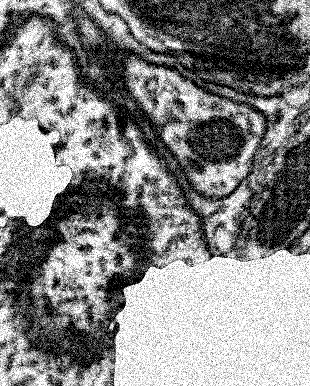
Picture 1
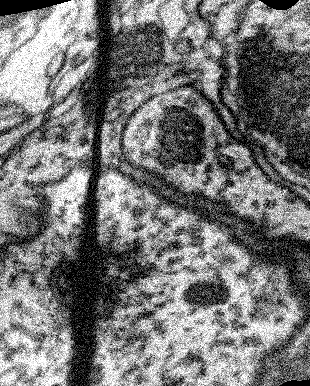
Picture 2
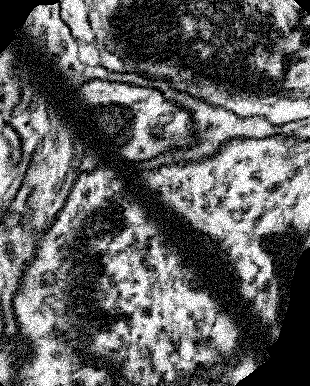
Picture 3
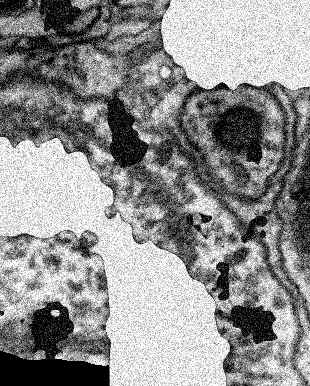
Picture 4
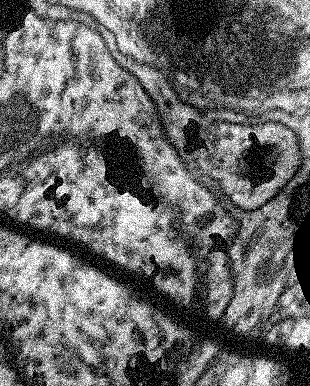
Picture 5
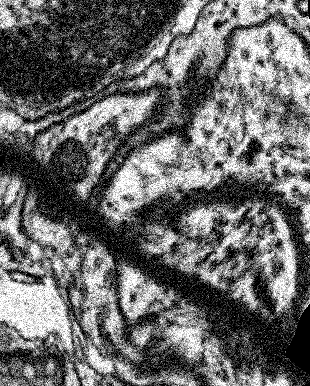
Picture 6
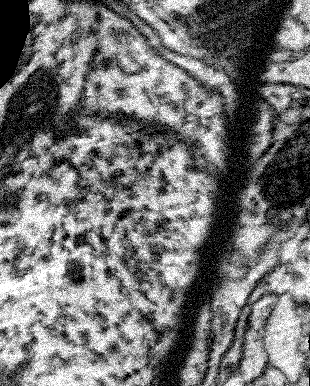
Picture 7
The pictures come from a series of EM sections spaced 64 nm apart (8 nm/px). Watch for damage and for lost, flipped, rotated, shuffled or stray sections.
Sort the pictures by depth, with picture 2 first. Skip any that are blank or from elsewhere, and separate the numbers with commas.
2, 1, 6, 3, 4, 5, 7

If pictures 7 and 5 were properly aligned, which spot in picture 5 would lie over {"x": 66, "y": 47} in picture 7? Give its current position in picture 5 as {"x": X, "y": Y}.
{"x": 41, "y": 60}

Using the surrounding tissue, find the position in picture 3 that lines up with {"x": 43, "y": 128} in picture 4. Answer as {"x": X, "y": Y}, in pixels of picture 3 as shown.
{"x": 66, "y": 252}

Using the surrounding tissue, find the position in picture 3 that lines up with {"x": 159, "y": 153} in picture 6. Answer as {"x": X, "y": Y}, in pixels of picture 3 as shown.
{"x": 182, "y": 182}

